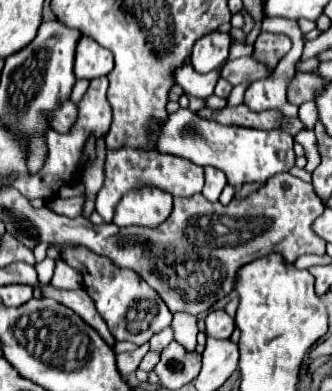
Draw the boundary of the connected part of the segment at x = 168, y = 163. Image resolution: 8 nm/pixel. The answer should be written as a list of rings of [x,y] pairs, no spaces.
[[[105,148],[105,182],[103,188],[97,192],[95,210],[103,216],[103,222],[113,222],[113,214],[125,192],[135,192],[139,188],[159,188],[169,192],[173,198],[191,198],[199,194],[205,184],[205,168],[173,154],[161,154],[155,150],[141,150],[141,148]]]

